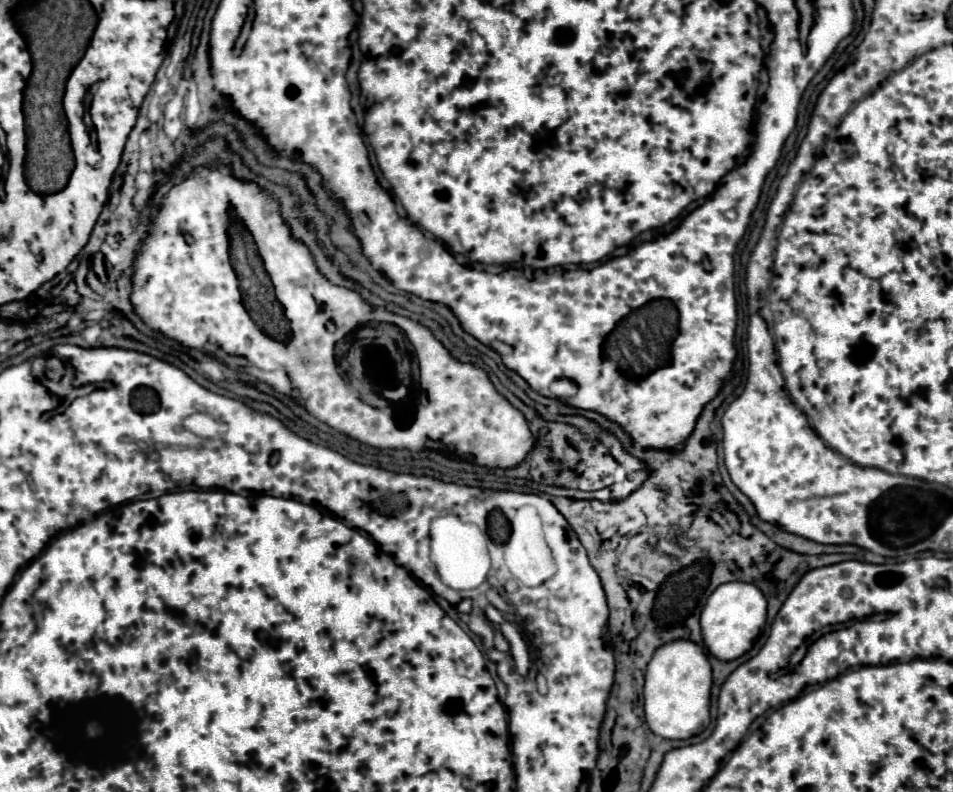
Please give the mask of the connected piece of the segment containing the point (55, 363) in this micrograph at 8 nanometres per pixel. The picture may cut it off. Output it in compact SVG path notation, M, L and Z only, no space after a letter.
M48 356L46 358L46 374L50 378L54 378L54 380L58 380L64 374L64 366L62 366L62 362L60 362L58 356Z

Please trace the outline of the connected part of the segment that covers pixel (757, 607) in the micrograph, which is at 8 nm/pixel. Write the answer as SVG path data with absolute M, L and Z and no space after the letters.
M726 582L714 590L714 594L708 598L702 616L702 638L708 648L708 652L718 660L736 660L742 654L746 654L758 634L762 632L766 624L766 598L764 594L748 582Z

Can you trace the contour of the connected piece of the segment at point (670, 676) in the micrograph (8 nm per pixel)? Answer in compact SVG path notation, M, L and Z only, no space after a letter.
M670 642L670 646L656 650L646 668L644 686L644 710L650 730L668 740L688 740L706 730L710 724L710 686L712 668L700 646L694 646L694 642Z

